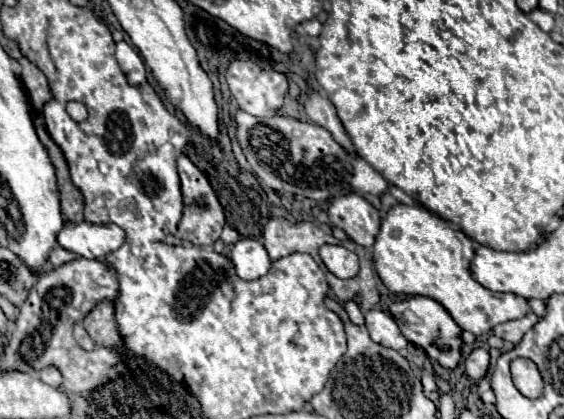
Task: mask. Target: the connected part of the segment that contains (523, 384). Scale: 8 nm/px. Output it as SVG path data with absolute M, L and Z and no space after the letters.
M530 359L512 361L512 381L514 381L516 389L528 399L538 399L544 393L542 377Z

